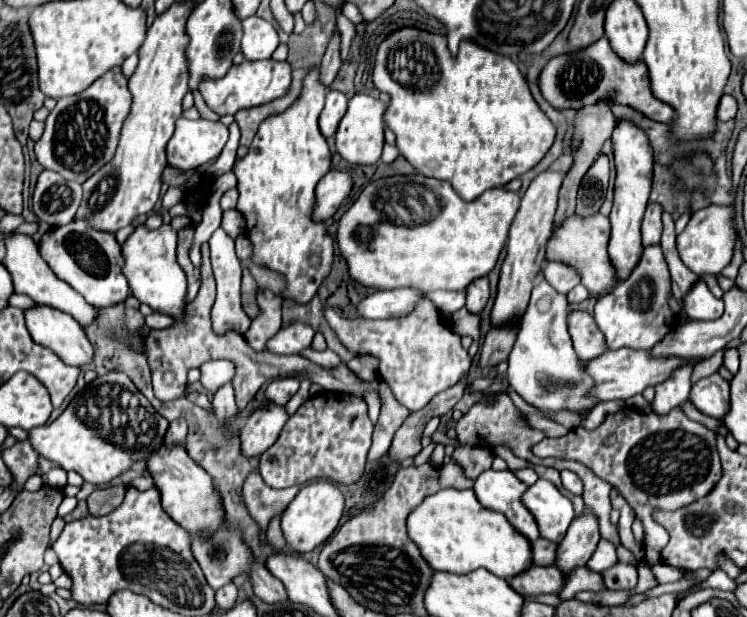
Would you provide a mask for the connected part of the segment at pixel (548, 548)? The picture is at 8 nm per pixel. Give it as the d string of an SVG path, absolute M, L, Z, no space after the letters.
M539 537L531 543L531 559L535 565L553 565L555 563L555 547L557 543L551 543L549 539Z

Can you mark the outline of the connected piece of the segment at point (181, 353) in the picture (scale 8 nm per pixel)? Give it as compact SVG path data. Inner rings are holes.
M205 242L201 245L201 289L199 289L195 301L185 307L181 321L177 321L173 327L167 327L161 331L151 331L149 337L145 339L147 361L151 367L151 373L153 373L153 389L155 389L157 399L173 401L173 399L181 397L187 387L187 371L191 367L201 367L209 359L229 359L235 365L233 387L235 387L235 397L237 397L239 405L243 405L243 407L255 397L255 393L261 389L261 385L265 385L267 381L273 381L277 377L281 379L281 377L291 377L291 375L305 375L313 383L321 385L323 389L359 395L359 397L363 397L363 391L369 387L377 389L377 381L369 381L369 383L359 381L343 363L339 363L337 367L331 367L331 369L323 369L321 365L315 365L299 355L281 357L281 355L267 353L267 351L257 353L245 343L245 337L235 331L229 331L225 335L213 333L211 307L213 307L214 301L215 279L213 279L211 267L209 267L209 244Z

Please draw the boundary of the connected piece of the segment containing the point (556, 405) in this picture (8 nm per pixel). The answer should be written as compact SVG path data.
M537 283L521 319L515 347L509 355L507 383L529 405L545 415L553 415L559 411L587 415L599 403L599 399L589 395L591 387L595 387L595 381L585 371L585 361L581 361L573 349L571 335L567 331L567 315L567 297L555 291L549 283Z

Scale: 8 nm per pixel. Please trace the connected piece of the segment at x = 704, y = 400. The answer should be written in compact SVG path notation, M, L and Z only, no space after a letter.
M719 373L703 377L691 387L689 401L703 415L721 419L729 403L729 381L725 381Z

